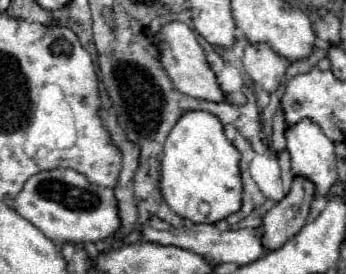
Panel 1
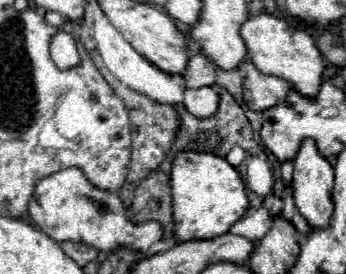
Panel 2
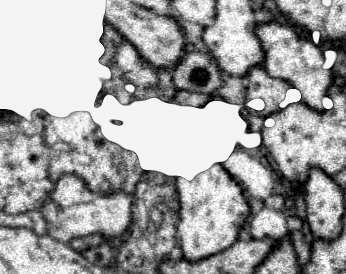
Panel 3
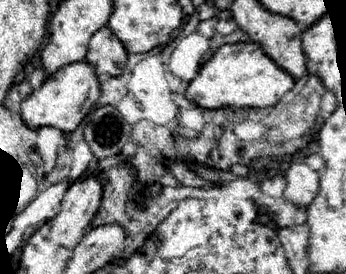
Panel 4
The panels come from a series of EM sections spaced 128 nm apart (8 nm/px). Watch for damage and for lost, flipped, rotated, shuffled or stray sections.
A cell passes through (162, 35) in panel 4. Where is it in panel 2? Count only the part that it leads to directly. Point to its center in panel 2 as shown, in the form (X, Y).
(288, 126)

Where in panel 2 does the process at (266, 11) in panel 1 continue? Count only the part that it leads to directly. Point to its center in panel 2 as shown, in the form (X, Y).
(277, 49)

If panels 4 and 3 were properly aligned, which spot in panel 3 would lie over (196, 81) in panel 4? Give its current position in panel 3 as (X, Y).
(220, 179)

